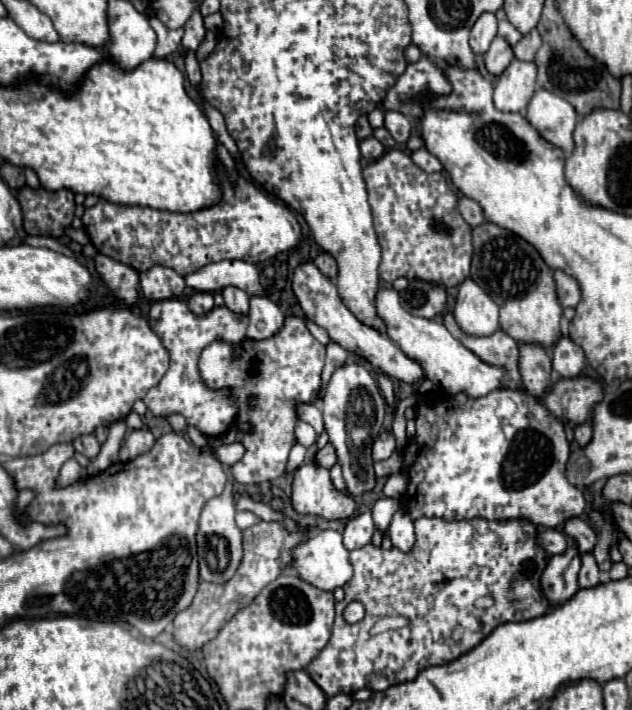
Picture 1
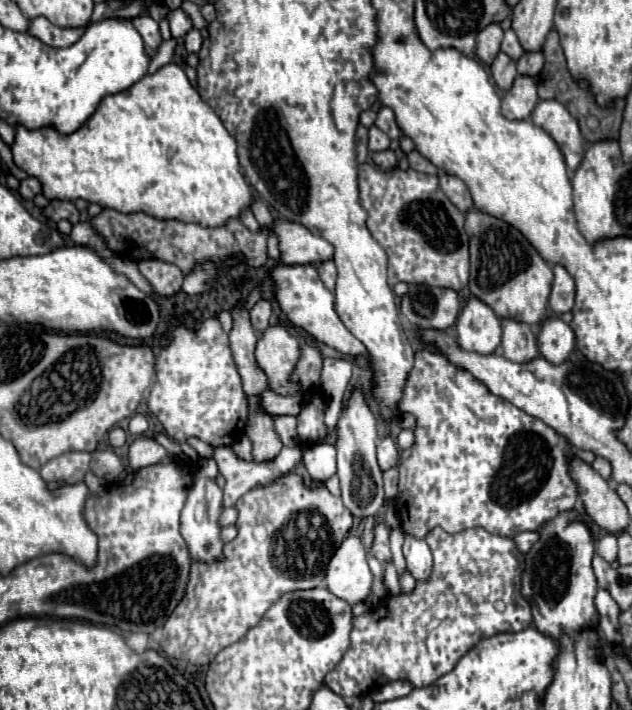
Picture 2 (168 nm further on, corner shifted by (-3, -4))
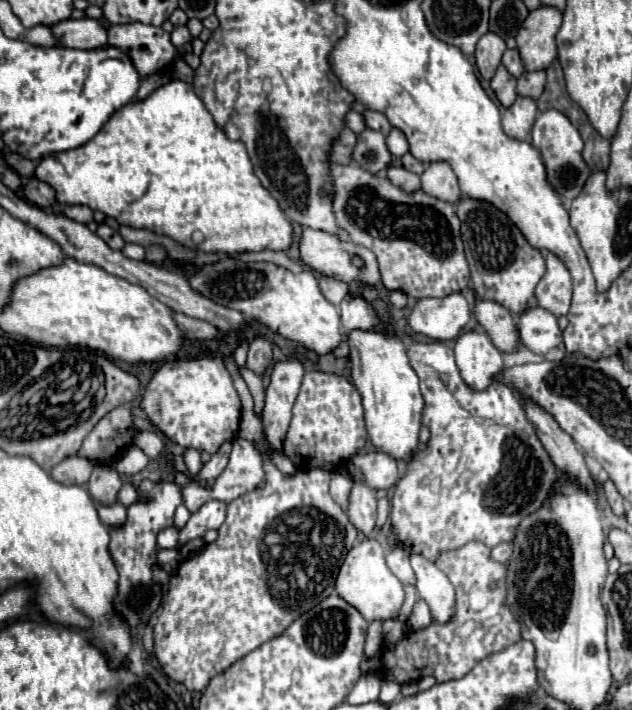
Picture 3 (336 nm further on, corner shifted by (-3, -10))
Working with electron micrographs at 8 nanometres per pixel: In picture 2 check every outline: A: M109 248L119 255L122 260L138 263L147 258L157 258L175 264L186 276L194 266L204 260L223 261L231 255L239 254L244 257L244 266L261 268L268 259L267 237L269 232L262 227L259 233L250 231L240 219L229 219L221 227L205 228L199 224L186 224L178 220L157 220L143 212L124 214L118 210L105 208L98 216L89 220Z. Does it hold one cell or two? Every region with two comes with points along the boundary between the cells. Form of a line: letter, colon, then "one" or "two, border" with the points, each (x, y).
A: one

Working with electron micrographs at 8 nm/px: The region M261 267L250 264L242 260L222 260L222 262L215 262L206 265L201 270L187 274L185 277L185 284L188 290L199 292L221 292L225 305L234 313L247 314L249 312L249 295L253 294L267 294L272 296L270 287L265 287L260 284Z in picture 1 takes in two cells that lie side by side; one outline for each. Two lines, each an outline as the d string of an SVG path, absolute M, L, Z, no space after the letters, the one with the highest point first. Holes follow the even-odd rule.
M222 260L222 262L215 262L210 265L206 265L201 270L196 270L196 272L187 274L185 277L185 284L188 290L199 291L199 292L211 292L217 293L221 292L226 286L235 286L244 290L249 295L253 294L267 294L272 296L270 287L265 287L260 284L260 274L261 267L258 265L250 264L250 262L244 262L242 260Z
M230 285L222 289L221 294L226 307L232 312L242 314L249 312L249 294L246 291Z

